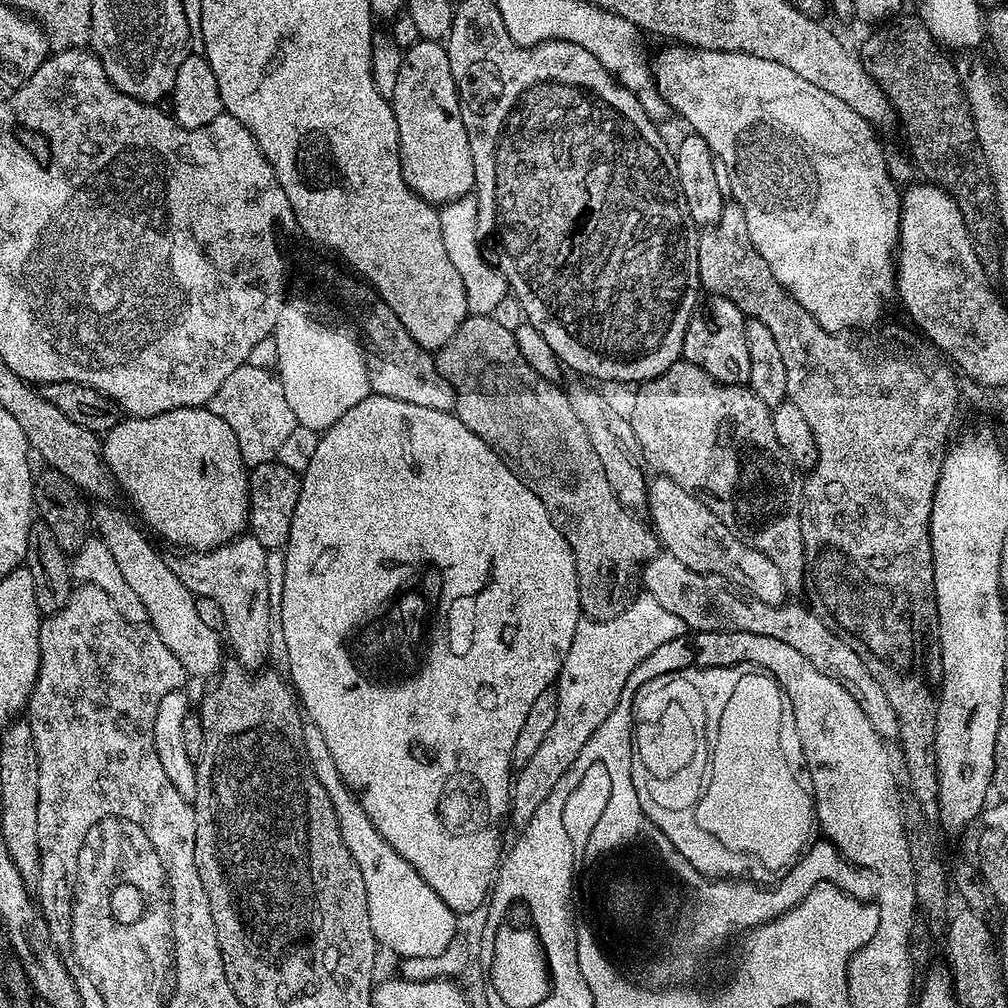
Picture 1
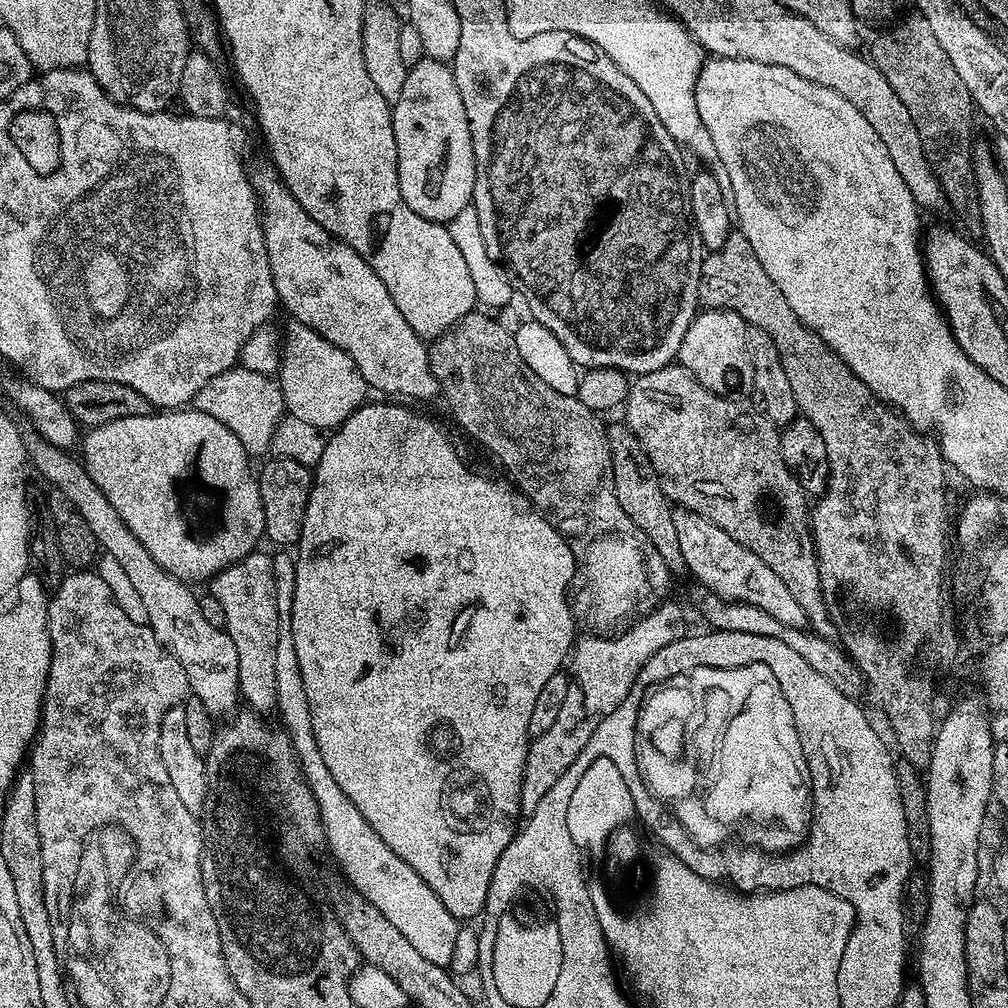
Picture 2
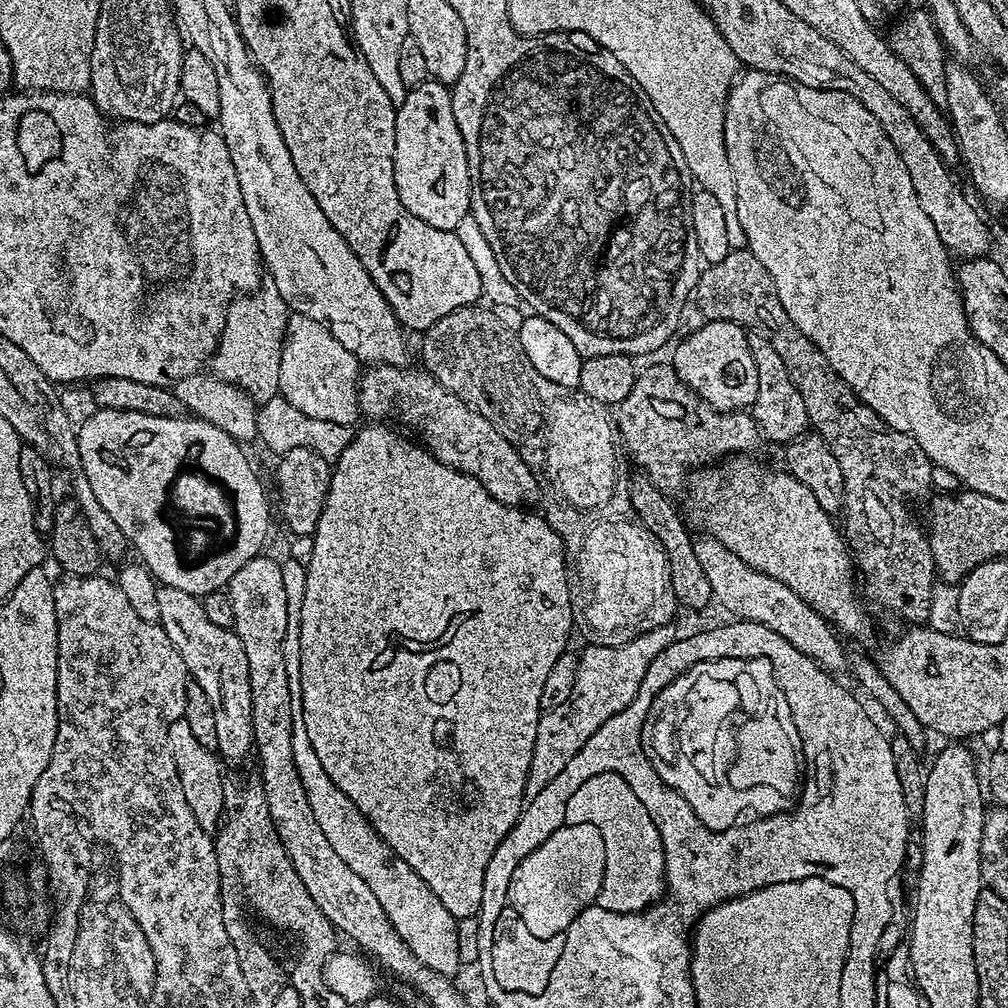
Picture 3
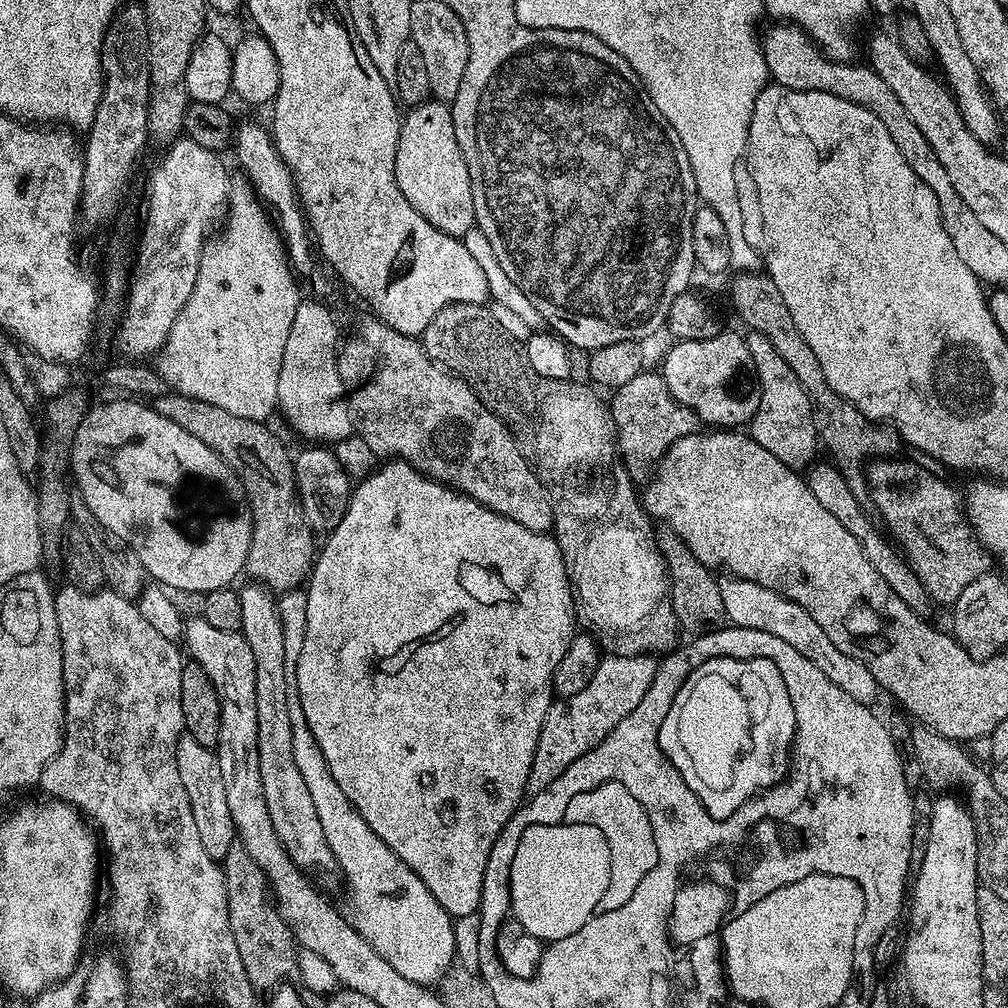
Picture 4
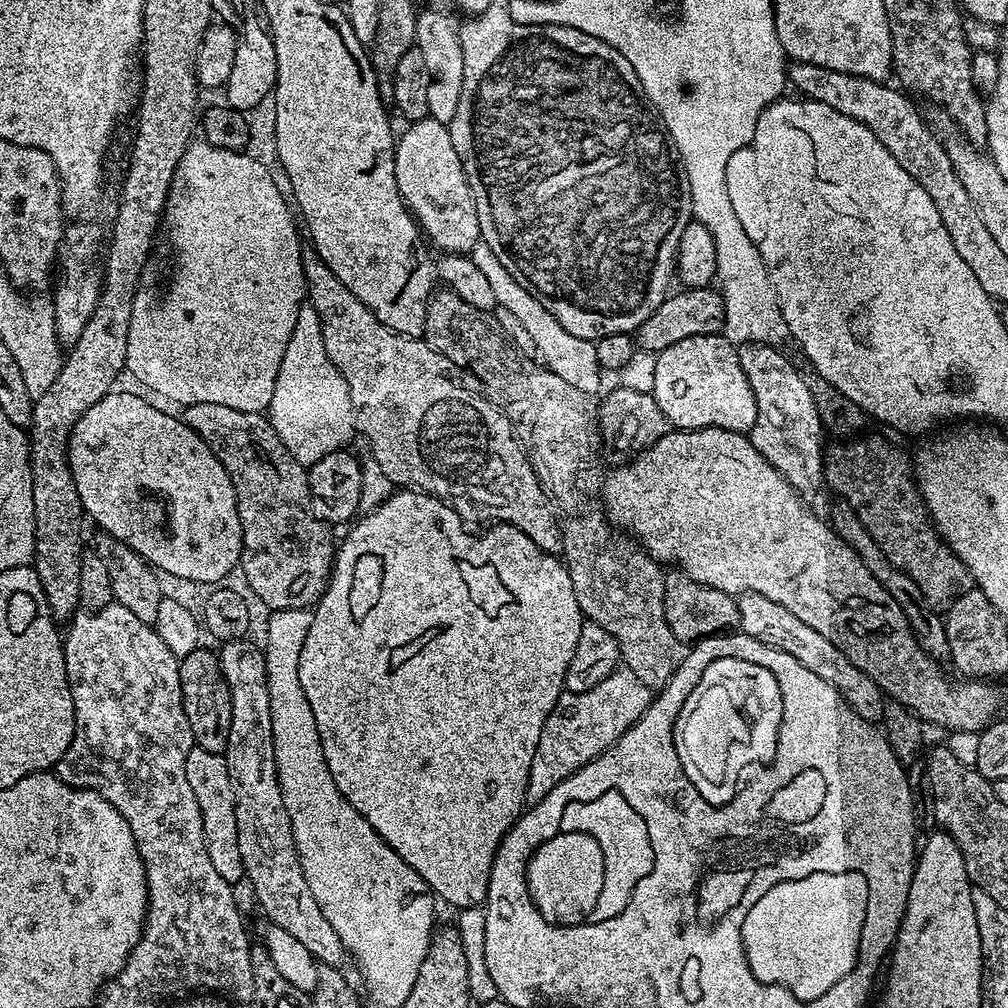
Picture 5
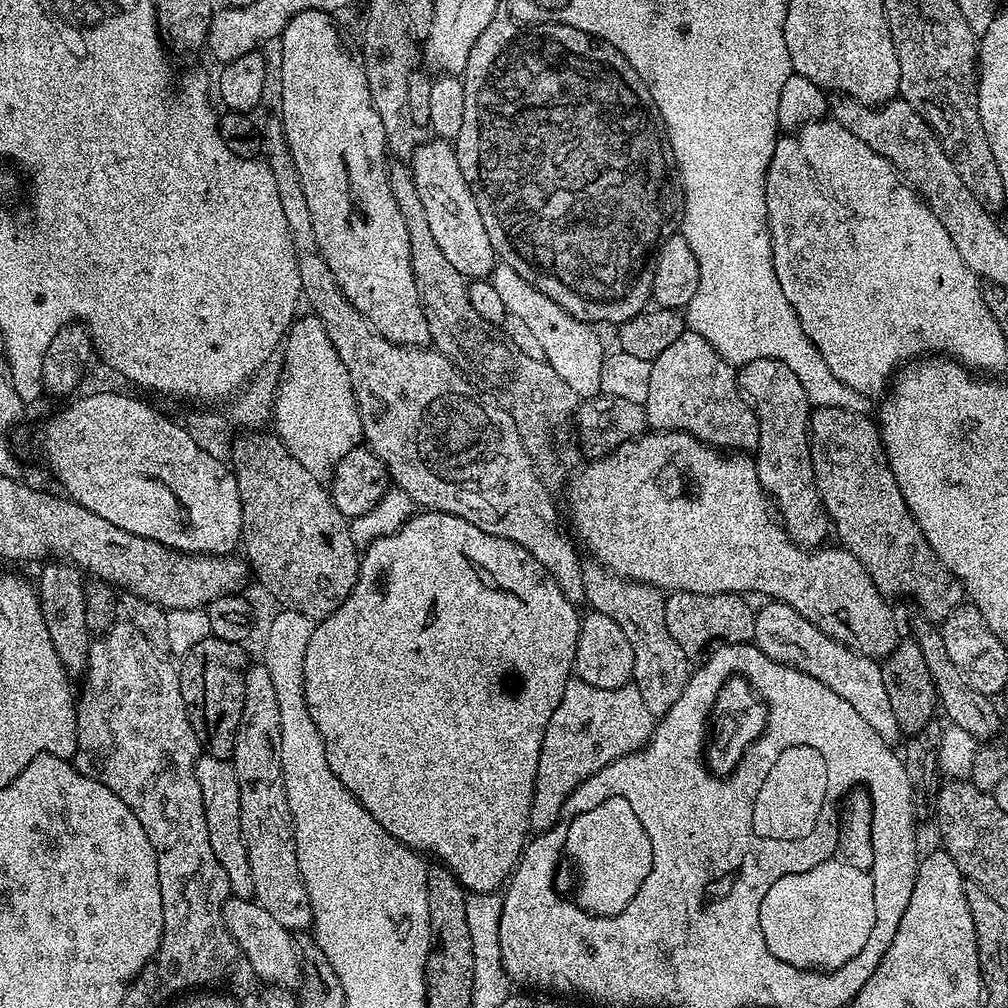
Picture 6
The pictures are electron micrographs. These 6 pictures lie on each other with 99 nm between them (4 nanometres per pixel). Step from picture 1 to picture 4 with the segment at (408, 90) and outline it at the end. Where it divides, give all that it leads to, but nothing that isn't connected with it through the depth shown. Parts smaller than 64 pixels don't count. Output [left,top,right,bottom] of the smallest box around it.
[396,98,476,238]

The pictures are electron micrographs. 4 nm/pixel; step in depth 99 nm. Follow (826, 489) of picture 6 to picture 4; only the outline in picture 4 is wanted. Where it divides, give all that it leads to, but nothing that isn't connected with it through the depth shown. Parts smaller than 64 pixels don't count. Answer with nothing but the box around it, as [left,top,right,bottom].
[868,458,994,606]

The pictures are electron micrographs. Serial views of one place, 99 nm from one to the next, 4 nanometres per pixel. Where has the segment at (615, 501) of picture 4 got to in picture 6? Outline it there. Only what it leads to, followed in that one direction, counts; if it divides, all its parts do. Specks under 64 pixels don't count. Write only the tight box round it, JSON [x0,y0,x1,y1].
[388,174,690,718]

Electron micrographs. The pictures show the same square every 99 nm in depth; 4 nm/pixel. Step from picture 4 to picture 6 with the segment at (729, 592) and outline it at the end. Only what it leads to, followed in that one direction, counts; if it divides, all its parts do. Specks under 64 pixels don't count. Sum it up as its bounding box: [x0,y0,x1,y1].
[754,602,902,746]

